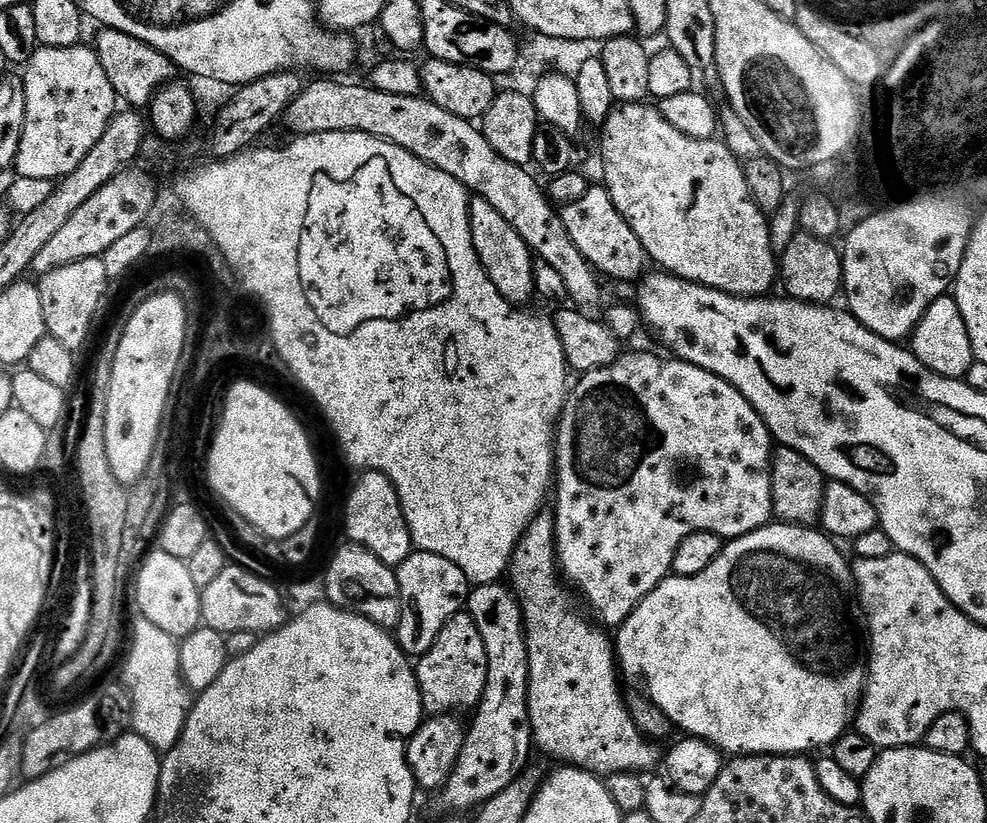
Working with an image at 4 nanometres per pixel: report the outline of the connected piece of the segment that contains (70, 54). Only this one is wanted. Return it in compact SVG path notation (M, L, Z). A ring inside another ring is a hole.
M37 47L23 69L26 114L16 151L16 176L61 181L77 170L116 116L118 97L114 86L110 86L95 51L84 47Z

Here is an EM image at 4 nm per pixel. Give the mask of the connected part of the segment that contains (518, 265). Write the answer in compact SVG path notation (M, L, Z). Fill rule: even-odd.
M479 198L469 203L467 213L476 257L498 294L502 294L502 298L509 302L528 300L534 296L534 253L516 233L514 226L510 226L510 222L506 222L506 218L502 218L502 214L490 206L490 202Z

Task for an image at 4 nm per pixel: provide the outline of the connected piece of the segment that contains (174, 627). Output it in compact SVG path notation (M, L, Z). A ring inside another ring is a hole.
M155 550L149 554L148 557L144 560L144 565L140 568L140 573L135 573L134 582L136 578L136 604L140 607L139 615L143 617L143 619L149 620L150 622L154 622L154 626L158 626L158 630L166 630L166 634L170 634L171 636L177 638L186 638L191 632L196 631L197 628L201 627L201 614L200 614L200 597L201 597L201 589L196 588L194 578L191 577L191 570L188 568L187 563L183 559L178 557L174 557L171 554L164 553L161 550Z

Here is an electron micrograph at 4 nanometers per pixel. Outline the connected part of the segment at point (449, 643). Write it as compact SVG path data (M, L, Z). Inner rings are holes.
M460 611L457 616L451 616L442 626L434 646L422 657L415 661L416 684L420 688L420 698L424 702L424 709L429 715L443 715L456 708L473 709L483 696L483 687L486 686L487 662L486 642L482 642L482 634L478 634L478 626L474 618L467 611Z

